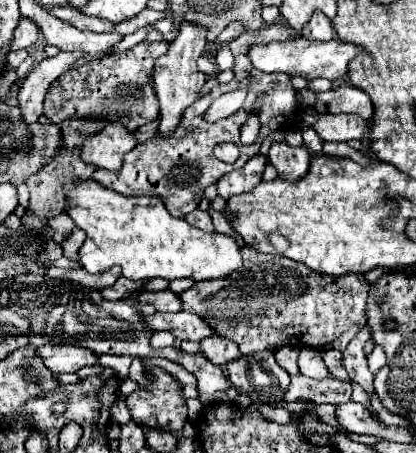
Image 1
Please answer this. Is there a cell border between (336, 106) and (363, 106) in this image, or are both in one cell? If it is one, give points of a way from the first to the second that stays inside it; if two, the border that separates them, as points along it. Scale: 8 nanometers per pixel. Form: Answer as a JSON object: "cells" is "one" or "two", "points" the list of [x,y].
{"cells":"one","points":[[354,103]]}

